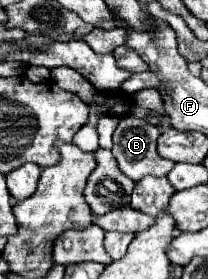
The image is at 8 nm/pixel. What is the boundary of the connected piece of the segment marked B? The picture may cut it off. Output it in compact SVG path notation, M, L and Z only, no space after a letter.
M123 117L113 133L113 157L119 169L139 181L147 175L165 177L173 169L173 161L159 157L157 153L159 129L145 119Z

